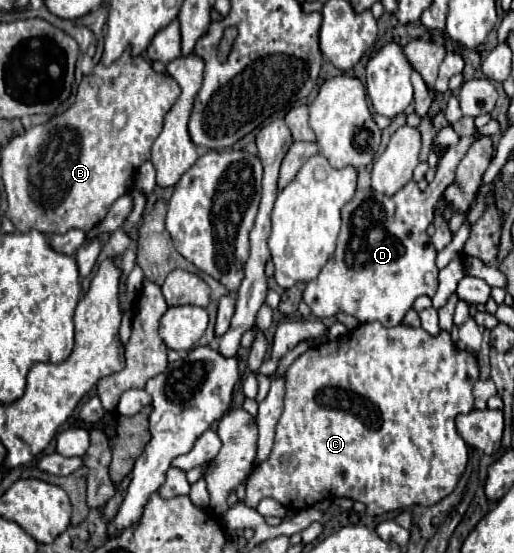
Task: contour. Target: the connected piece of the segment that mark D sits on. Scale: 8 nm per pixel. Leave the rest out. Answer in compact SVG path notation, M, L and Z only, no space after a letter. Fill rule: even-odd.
M474 134L470 138L460 138L456 146L446 150L434 180L424 192L418 190L416 182L408 182L392 198L370 188L356 192L342 210L342 230L338 234L334 256L320 270L318 278L308 282L304 290L304 302L312 308L316 318L346 312L356 316L362 324L376 320L384 326L398 326L418 296L434 296L438 288L436 250L426 228L434 220L438 198L454 180L458 162L476 138L480 136Z

